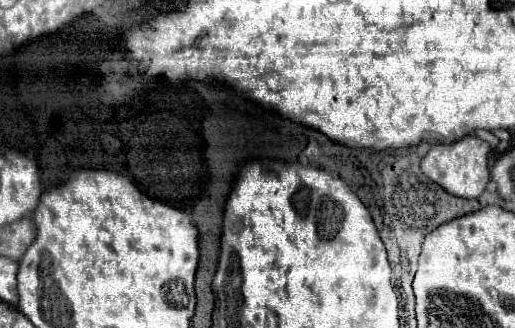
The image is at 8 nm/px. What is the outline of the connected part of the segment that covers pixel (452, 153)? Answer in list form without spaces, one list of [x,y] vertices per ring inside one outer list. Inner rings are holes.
[[[466,136],[454,144],[434,144],[422,160],[422,172],[452,196],[478,198],[484,192],[486,184],[490,182],[488,152],[490,152],[488,142],[482,142],[476,136]]]

